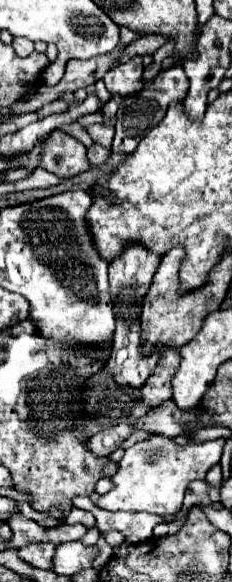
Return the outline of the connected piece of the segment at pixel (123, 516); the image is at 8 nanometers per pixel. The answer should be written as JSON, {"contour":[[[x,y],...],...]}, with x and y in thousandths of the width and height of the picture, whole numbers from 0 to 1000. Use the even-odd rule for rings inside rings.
{"contour":[[[478,881],[470,888],[418,892],[435,912],[504,909],[539,919],[539,930],[599,933],[659,923],[659,905],[720,899],[711,888],[651,888],[651,881]]]}

